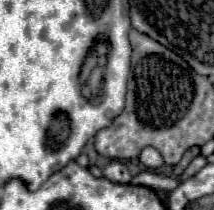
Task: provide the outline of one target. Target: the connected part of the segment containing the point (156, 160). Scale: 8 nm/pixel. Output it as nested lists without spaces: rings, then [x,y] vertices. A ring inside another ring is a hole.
[[[145,148],[145,150],[141,152],[139,160],[141,160],[147,168],[151,168],[151,170],[155,170],[155,168],[163,166],[163,156],[161,156],[155,148]]]

